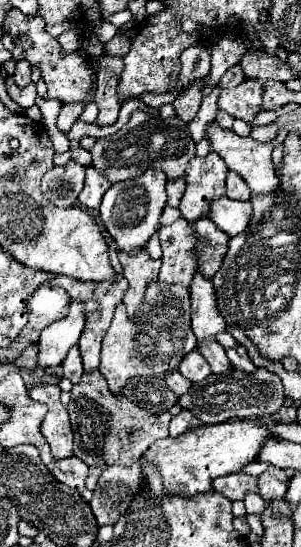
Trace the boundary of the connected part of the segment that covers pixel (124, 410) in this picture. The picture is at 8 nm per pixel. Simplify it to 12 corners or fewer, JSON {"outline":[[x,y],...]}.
{"outline":[[99,370],[73,386],[73,454],[89,490],[169,436],[169,412],[113,396]]}

